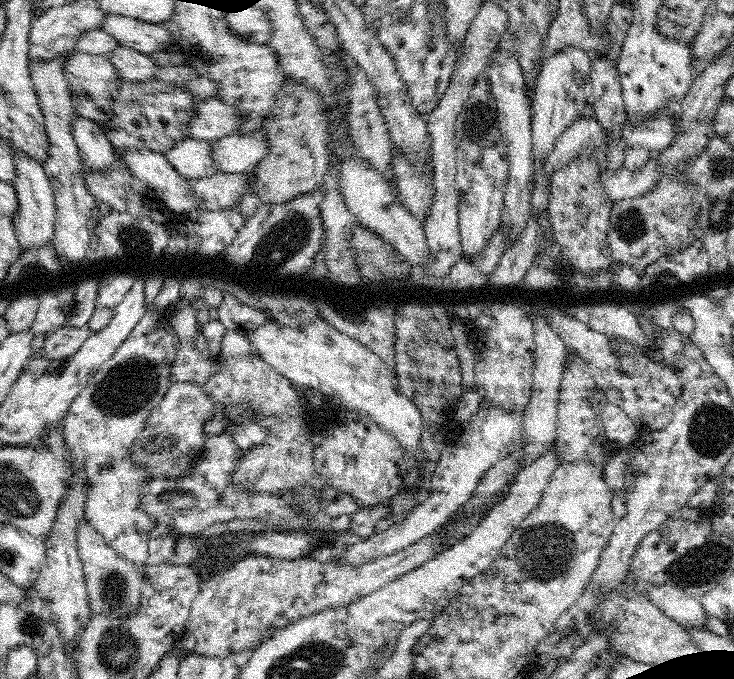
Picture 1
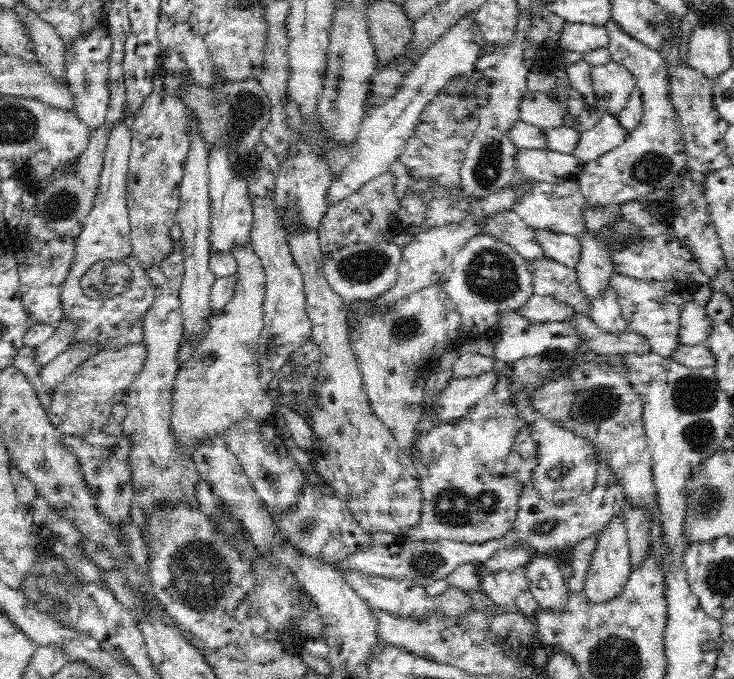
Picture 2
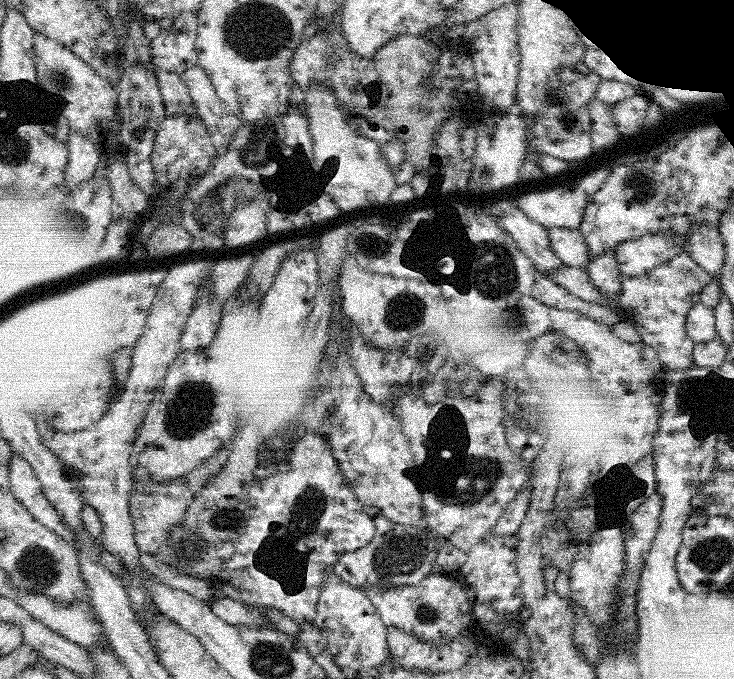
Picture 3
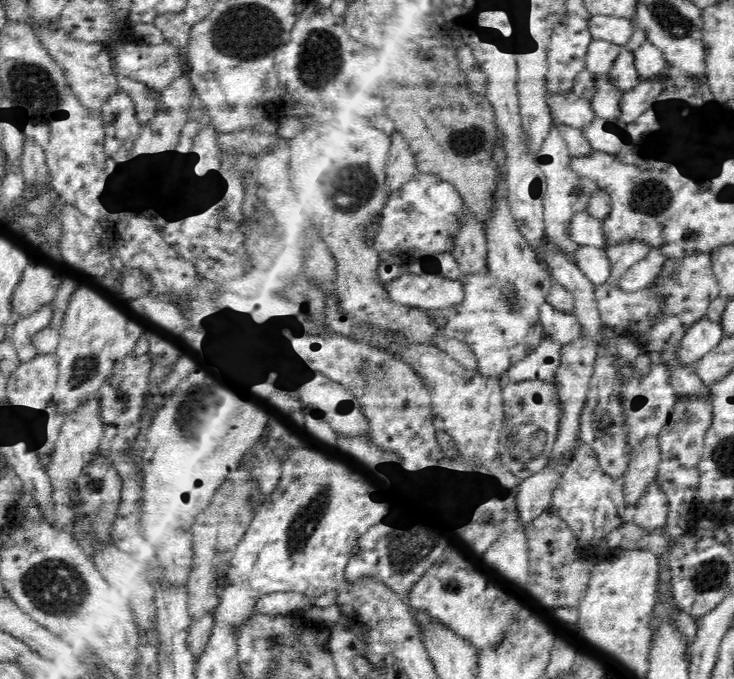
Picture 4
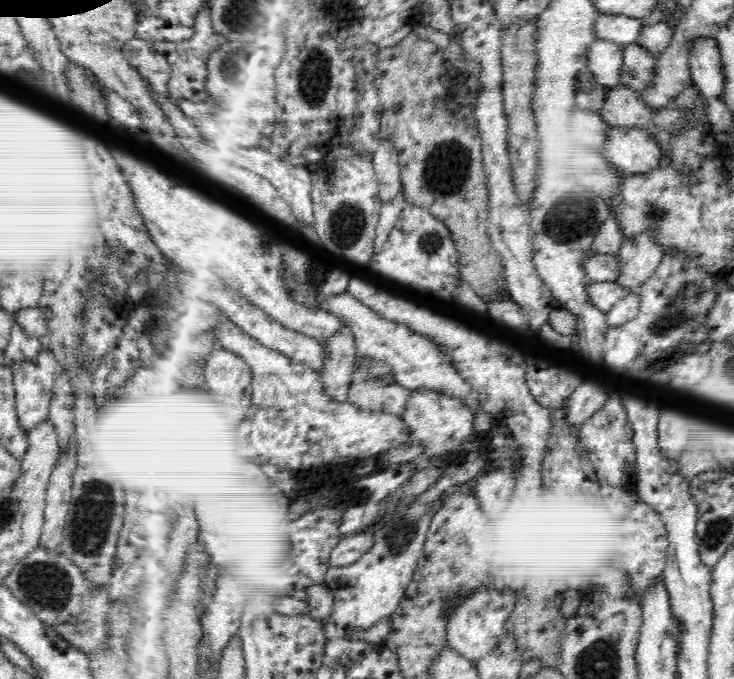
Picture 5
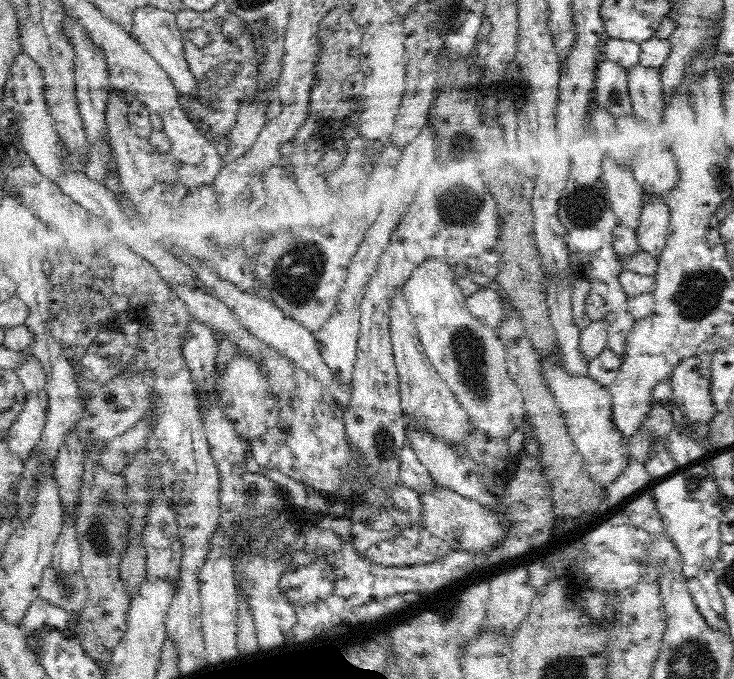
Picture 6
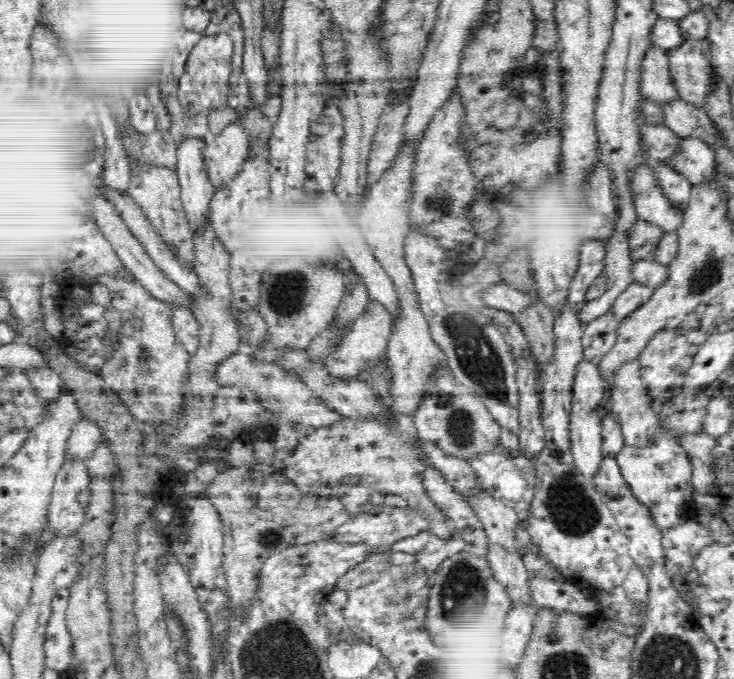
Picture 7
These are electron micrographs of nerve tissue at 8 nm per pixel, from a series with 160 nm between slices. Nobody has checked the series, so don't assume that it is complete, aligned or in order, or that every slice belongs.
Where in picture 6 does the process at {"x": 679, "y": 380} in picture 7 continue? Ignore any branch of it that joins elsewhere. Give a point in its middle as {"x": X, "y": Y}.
{"x": 692, "y": 381}

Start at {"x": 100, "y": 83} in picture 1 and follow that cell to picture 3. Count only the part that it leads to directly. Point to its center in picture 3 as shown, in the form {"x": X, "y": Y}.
{"x": 631, "y": 114}

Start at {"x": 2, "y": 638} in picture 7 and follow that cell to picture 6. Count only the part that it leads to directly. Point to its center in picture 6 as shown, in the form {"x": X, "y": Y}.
{"x": 13, "y": 588}

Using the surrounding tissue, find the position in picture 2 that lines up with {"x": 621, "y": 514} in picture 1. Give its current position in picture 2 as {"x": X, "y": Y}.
{"x": 119, "y": 538}

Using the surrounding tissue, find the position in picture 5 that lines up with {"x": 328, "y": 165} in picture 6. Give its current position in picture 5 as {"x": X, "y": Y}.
{"x": 328, "y": 200}

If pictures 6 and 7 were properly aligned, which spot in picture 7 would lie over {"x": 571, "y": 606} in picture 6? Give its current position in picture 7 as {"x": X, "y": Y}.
{"x": 569, "y": 610}

